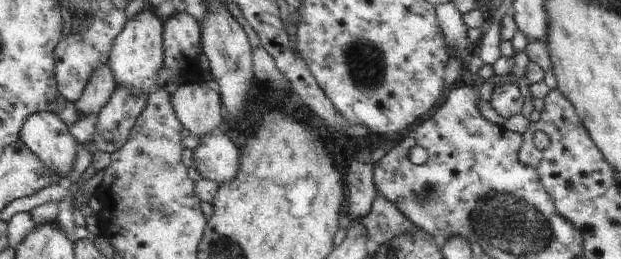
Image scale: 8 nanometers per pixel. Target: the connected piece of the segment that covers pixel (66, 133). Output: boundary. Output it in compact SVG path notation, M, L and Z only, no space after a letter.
M42 111L29 116L21 130L26 143L55 173L66 176L78 154L78 137L56 113Z

